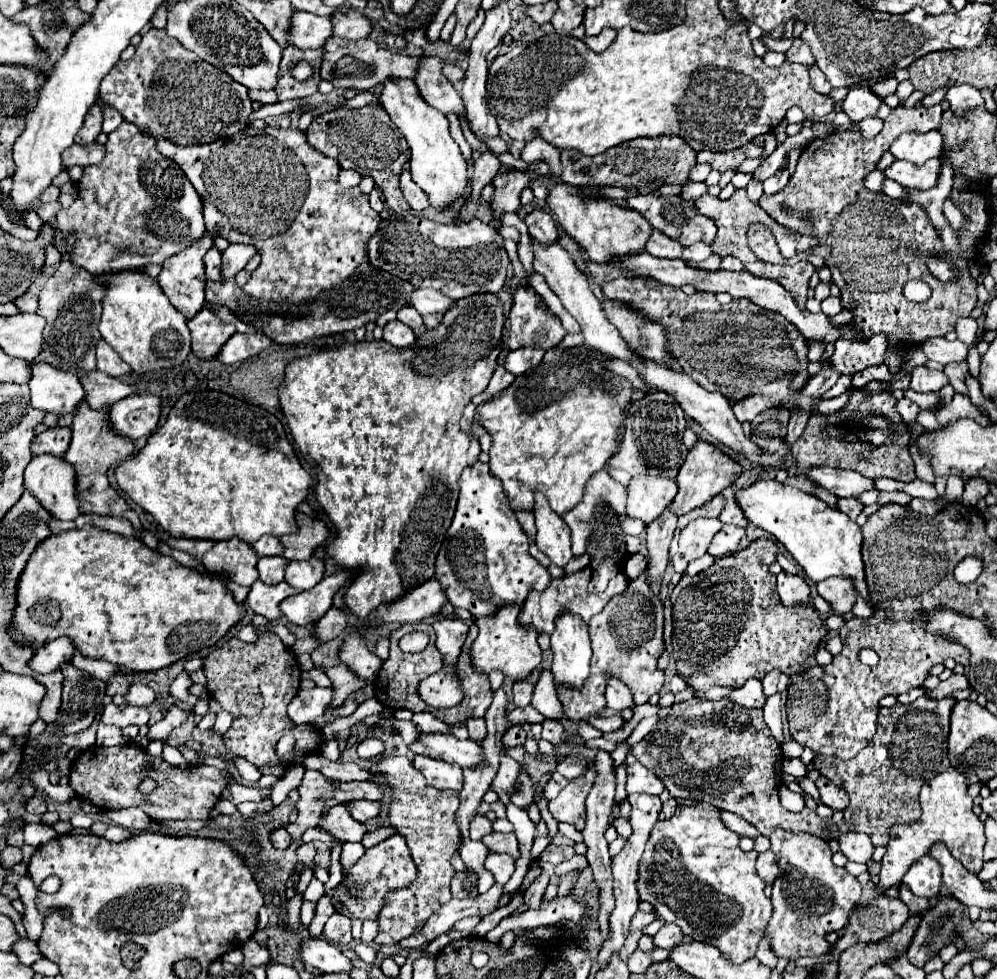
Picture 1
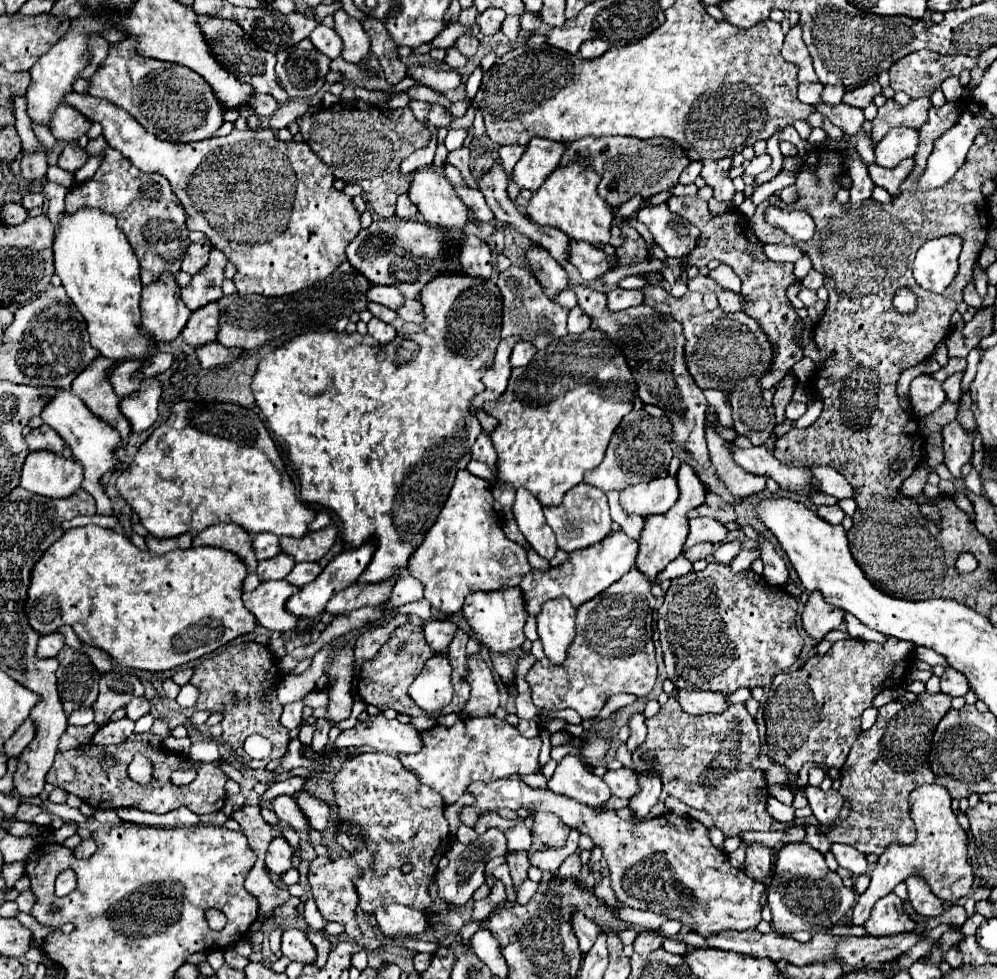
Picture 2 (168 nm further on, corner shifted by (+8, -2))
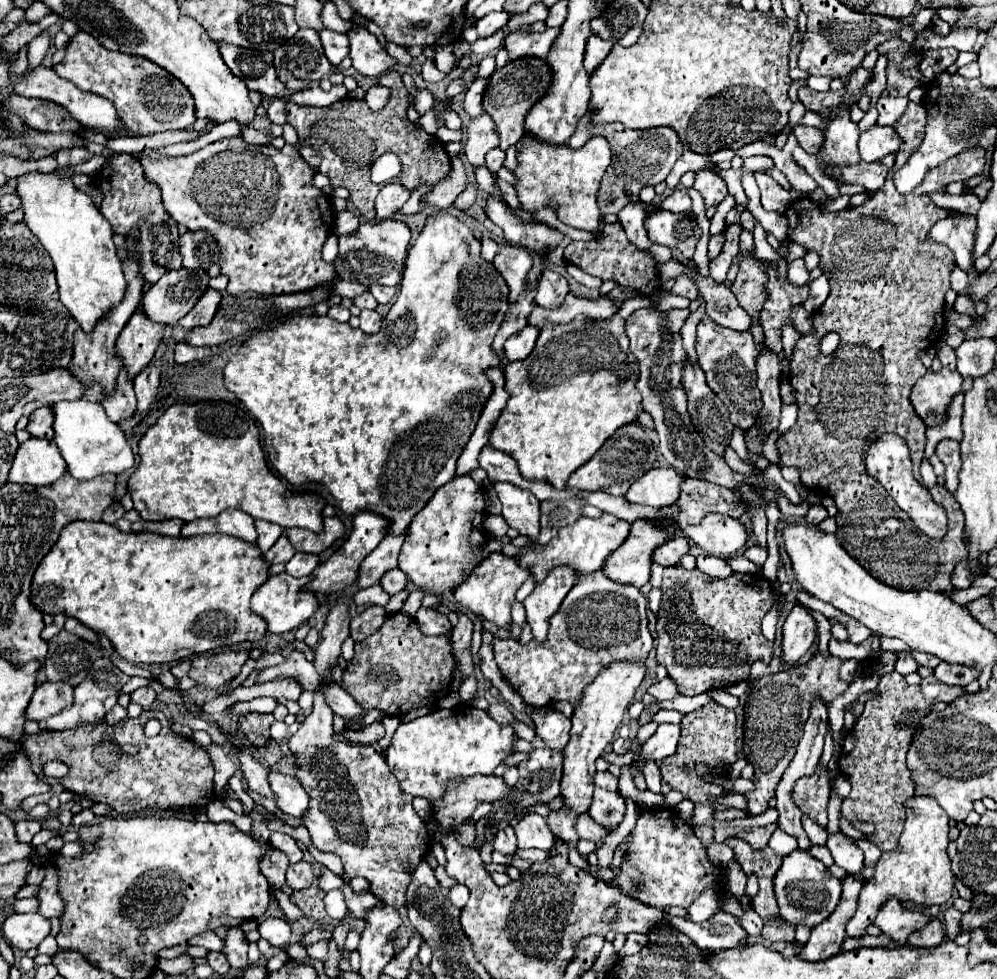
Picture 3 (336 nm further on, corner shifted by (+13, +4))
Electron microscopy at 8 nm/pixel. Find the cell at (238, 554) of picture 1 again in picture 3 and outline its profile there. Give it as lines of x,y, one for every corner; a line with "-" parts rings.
242,510
222,512
214,518
200,518
186,522
182,526
182,536
198,536
198,534
226,534
246,542
256,542
256,528
254,518

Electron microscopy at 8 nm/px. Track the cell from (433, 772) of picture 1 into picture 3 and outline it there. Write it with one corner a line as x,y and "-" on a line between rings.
456,706
450,710
434,710
412,722
402,722
386,750
386,762
398,778
404,794
438,800
452,778
474,774
492,774
494,768
512,754
516,734
512,726
494,722
484,710

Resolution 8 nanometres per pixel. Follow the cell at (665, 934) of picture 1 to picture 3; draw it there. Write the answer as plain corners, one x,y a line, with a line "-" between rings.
628,934
628,936
626,936
626,944
624,944
624,948
620,950
618,956
624,958
624,956
638,954
644,946
646,946
646,936
644,936
644,934

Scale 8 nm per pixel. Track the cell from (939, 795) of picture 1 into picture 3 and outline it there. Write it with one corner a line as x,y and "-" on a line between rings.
912,796
906,802
906,824
898,846
892,852
882,852
874,876
862,886
858,898
858,910
846,924
846,934
850,938
862,938
866,928
874,922
878,910
890,898
900,902
910,902
914,906
942,906
948,904
954,890
954,874
950,870
950,858
946,854
948,846
948,816
942,812
934,800
928,796

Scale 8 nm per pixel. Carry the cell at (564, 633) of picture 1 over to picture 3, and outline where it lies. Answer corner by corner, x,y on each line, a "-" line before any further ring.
556,566
548,572
548,576
536,584
530,596
522,602
526,608
528,624
532,626
532,634
538,640
546,640
548,618
558,610
558,604
566,598
566,592
576,584
578,572
570,566

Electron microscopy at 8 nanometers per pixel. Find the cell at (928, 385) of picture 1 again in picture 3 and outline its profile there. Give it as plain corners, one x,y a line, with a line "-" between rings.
946,368
938,372
928,372
914,384
910,402
928,428
944,422
942,416
946,414
946,408
950,406
952,398
960,392
960,386
962,376

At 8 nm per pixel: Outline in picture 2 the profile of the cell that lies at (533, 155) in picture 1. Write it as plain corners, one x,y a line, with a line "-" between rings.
513,144
513,146
501,146
499,150
499,158
503,162
503,168
507,170
507,174
511,174
513,166
517,164
517,160
525,154
527,146
519,146
519,144

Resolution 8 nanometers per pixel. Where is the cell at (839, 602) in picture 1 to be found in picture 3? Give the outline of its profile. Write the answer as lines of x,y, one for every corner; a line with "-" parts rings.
794,606
792,612
788,614
784,626
782,626
782,654
780,654
780,662
794,666
810,650
810,646
814,642
814,636
816,636
816,622
808,614
808,608

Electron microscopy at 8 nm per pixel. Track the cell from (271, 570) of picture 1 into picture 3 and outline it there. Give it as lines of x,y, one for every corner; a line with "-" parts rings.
282,534
276,544
264,554
264,558
270,562
270,564
278,564
278,562
288,562
292,556
296,554
296,550
292,548
292,544
288,542
288,536

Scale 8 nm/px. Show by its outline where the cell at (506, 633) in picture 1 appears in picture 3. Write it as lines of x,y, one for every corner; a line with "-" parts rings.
492,552
474,568
472,576
454,590
454,600
476,614
482,614
486,620
492,620
498,626
506,626
512,622
510,608
514,604
514,594
520,588
520,584
528,578
528,574
530,572
522,568
516,558
504,556
502,552

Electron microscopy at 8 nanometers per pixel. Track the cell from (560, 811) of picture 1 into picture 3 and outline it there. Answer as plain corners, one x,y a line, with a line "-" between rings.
530,812
522,822
514,826
516,832
516,848
526,850
526,848
540,848
540,850
550,850
554,846
554,836
550,836
550,830
546,828
546,822
542,816
536,812

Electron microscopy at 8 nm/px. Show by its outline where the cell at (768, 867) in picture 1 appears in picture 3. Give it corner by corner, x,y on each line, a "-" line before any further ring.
770,824
770,826
760,826
760,828
750,828
750,830
744,830
740,834
742,840
746,840
752,848
764,848
772,836
772,832
776,830
778,826
776,824

